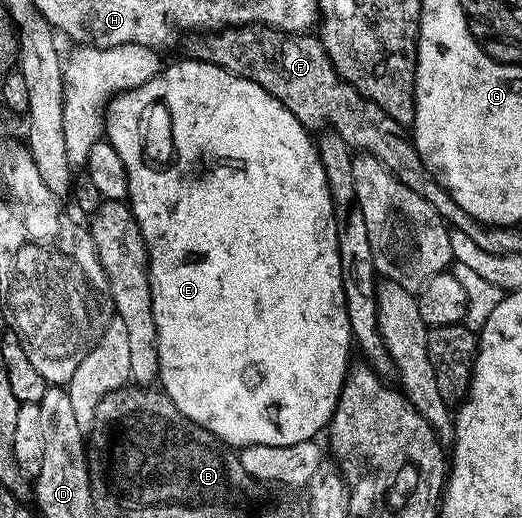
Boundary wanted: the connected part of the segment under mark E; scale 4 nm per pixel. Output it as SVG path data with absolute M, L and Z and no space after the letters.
M185 60L186 62L174 62L161 71L159 77L148 80L131 90L124 90L111 100L106 108L104 119L104 134L110 142L112 148L122 157L127 172L128 184L128 205L130 211L136 216L140 224L140 232L144 236L146 251L150 257L150 287L152 288L152 316L156 316L156 332L158 333L158 351L160 352L160 368L158 377L160 386L164 393L196 424L203 426L208 432L215 434L223 444L231 448L241 448L244 446L287 446L288 444L300 444L317 439L318 433L325 431L330 424L330 418L334 415L336 404L340 400L342 386L346 382L346 376L351 369L350 350L352 354L352 335L348 324L348 308L346 307L346 297L344 296L344 284L342 283L342 269L340 268L340 254L338 253L338 241L336 240L336 216L332 208L332 196L328 192L328 184L325 182L324 164L320 164L320 156L315 139L311 131L280 104L260 84L252 80L244 80L224 68L220 68L211 62L199 62L197 60Z

